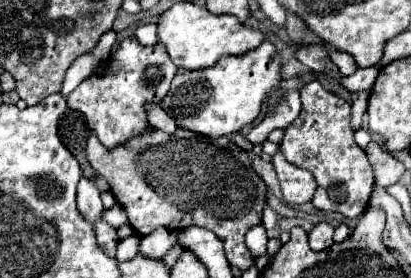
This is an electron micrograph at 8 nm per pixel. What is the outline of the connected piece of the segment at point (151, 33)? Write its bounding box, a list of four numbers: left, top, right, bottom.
[135,24,157,46]

